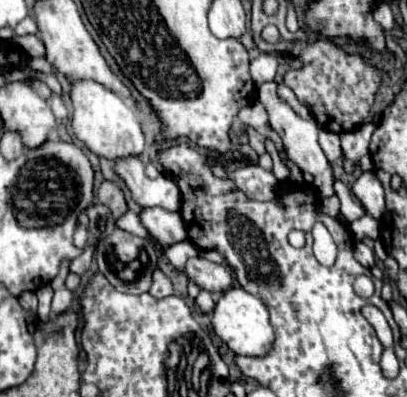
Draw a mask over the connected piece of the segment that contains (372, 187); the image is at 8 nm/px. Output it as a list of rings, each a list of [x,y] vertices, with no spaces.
[[[363,172],[355,184],[353,194],[359,198],[359,202],[365,206],[365,212],[373,216],[375,220],[381,220],[385,216],[385,194],[379,178],[373,172]]]

